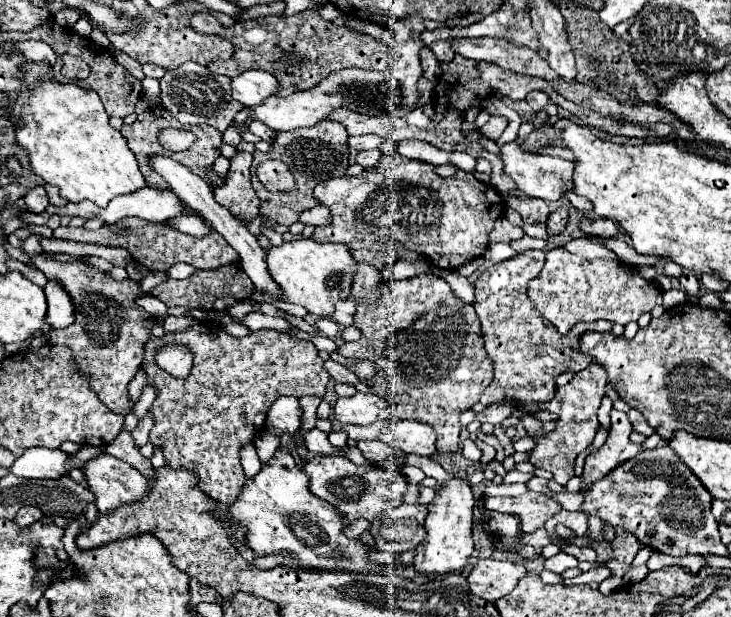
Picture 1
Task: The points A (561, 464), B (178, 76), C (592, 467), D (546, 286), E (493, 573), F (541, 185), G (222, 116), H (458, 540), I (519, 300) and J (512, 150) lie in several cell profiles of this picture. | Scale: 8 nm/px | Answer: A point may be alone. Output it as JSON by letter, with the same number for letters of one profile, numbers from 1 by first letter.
{"A":1,"B":2,"C":3,"D":4,"E":5,"F":6,"G":2,"H":7,"I":8,"J":6}

